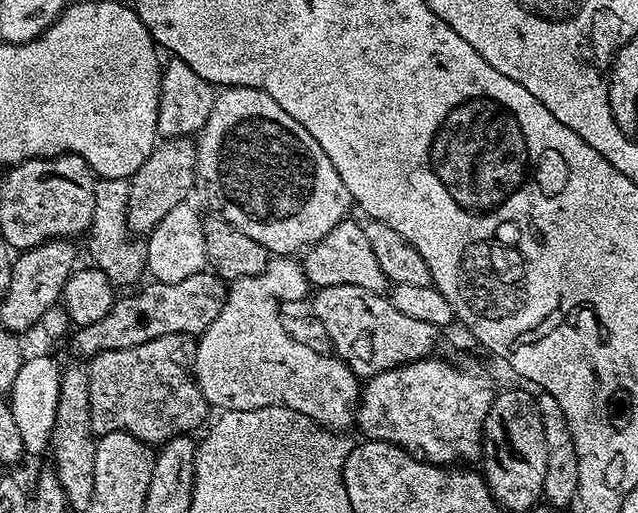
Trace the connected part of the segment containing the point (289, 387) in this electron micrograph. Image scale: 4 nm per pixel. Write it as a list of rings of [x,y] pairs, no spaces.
[[[277,256],[270,260],[266,267],[257,275],[245,275],[242,278],[237,278],[231,282],[228,287],[225,303],[223,304],[223,312],[219,312],[219,316],[215,316],[214,322],[207,327],[204,334],[200,335],[195,342],[195,353],[191,358],[191,373],[197,380],[197,386],[203,392],[205,401],[210,407],[220,408],[222,411],[227,410],[254,410],[255,408],[267,408],[268,406],[286,406],[295,412],[299,412],[303,416],[307,416],[311,420],[318,422],[320,426],[325,426],[328,430],[338,432],[348,431],[348,426],[352,427],[355,422],[354,411],[357,409],[357,403],[363,389],[362,383],[359,381],[353,369],[342,362],[340,358],[332,353],[320,354],[317,350],[312,350],[309,346],[304,346],[301,342],[296,342],[291,335],[285,331],[285,326],[281,323],[281,302],[301,302],[310,297],[311,287],[307,276],[305,275],[304,265],[296,257],[293,256]]]

